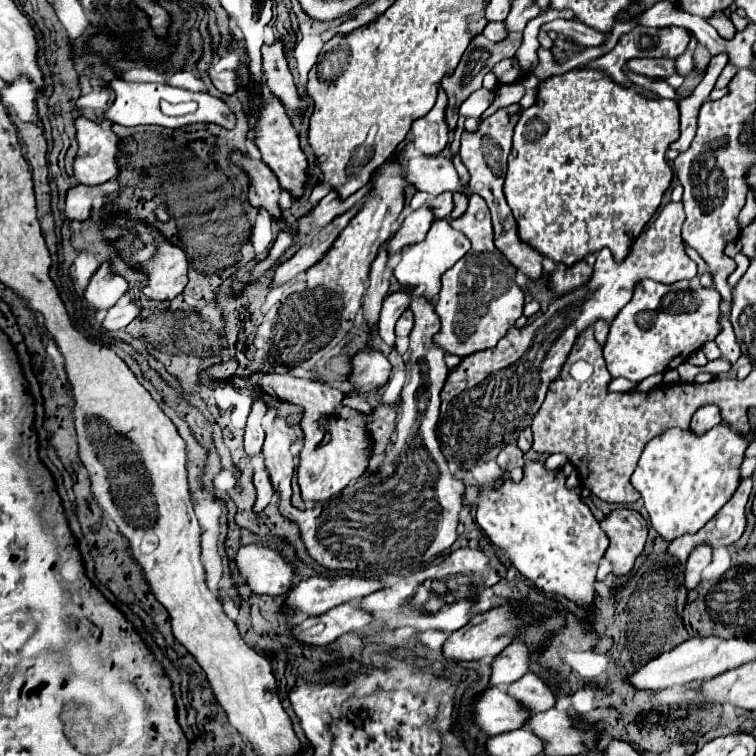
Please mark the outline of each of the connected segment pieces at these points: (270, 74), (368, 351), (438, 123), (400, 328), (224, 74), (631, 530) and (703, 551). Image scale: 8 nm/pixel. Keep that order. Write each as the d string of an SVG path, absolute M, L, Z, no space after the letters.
M275 41L271 45L263 45L261 53L263 53L263 71L267 79L265 85L269 87L269 91L293 111L305 109L305 103L299 99L291 71L287 67L287 61L283 55L283 43Z
M363 347L351 357L351 373L347 389L343 389L343 407L351 407L363 415L371 415L377 399L375 393L389 381L391 363L373 347Z
M439 87L437 103L433 109L423 115L421 119L413 121L413 145L425 155L437 155L449 141L449 127L445 123L445 109L447 109L447 95Z
M405 311L405 313L399 317L399 321L397 321L395 333L397 333L397 337L409 337L411 329L413 329L413 313L411 313L411 311Z
M213 67L209 69L209 77L213 81L213 85L221 91L221 93L235 93L237 91L237 75L233 71L215 71Z
M615 509L599 521L601 529L609 537L609 549L605 559L613 565L615 577L627 577L633 571L635 559L643 553L647 541L647 521L633 509Z
M701 545L701 547L695 547L693 553L689 555L687 563L685 563L685 579L683 579L683 585L687 589L695 589L697 583L699 583L699 575L701 571L711 563L711 547L709 545Z

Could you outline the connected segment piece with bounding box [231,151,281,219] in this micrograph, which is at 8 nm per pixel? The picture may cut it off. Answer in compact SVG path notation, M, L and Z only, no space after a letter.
M233 151L231 153L231 163L235 167L239 167L251 181L249 185L249 195L253 197L253 201L249 201L253 207L263 207L269 211L271 217L279 219L281 217L281 209L279 209L279 181L275 177L275 173L259 159L251 159L241 151Z

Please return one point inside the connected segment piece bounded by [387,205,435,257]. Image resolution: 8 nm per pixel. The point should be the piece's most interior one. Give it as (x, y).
(416, 224)

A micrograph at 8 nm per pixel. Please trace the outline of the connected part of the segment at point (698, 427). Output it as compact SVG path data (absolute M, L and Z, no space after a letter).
M705 405L705 407L701 407L695 415L693 415L693 419L691 419L691 431L695 433L695 435L703 435L703 433L707 433L709 429L713 429L715 425L719 425L721 423L721 415L719 415L719 409L717 407L713 407L713 405Z

